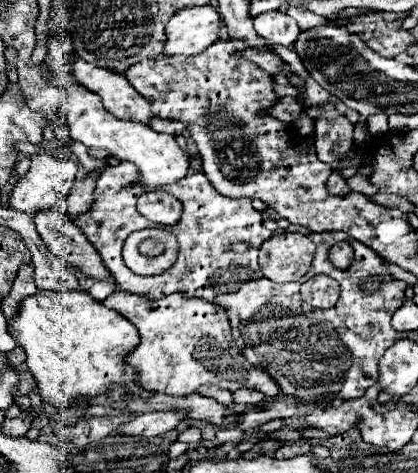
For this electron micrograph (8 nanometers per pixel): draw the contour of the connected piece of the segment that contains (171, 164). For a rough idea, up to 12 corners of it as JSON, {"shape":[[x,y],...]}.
{"shape":[[51,27],[51,85],[67,95],[71,139],[139,169],[135,185],[173,185],[189,155],[175,137],[121,121],[73,79],[71,39]]}

